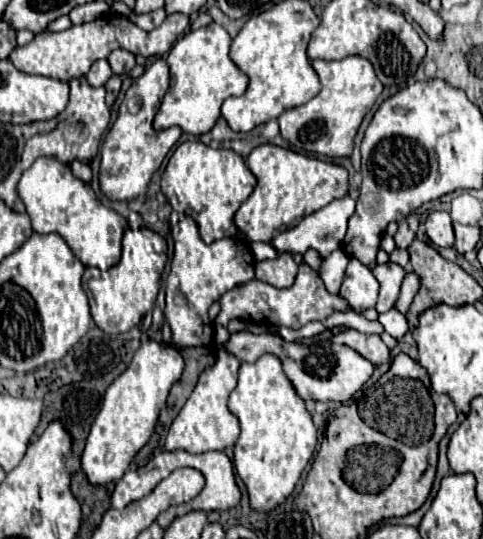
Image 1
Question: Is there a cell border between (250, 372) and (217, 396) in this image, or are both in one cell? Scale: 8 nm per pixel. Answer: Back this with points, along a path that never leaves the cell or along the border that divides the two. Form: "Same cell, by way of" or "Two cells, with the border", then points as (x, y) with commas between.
Two cells, with the border (234, 448), (240, 435), (240, 423), (237, 417), (229, 411), (228, 398), (231, 391), (237, 386), (240, 362)

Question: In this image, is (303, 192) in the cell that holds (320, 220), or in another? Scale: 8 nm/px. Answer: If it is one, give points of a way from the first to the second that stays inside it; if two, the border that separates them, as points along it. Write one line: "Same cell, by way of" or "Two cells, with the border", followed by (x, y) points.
Two cells, with the border (282, 233), (297, 226), (298, 222), (302, 221), (302, 218), (308, 217), (310, 214), (331, 203), (331, 201), (342, 199), (348, 194)

